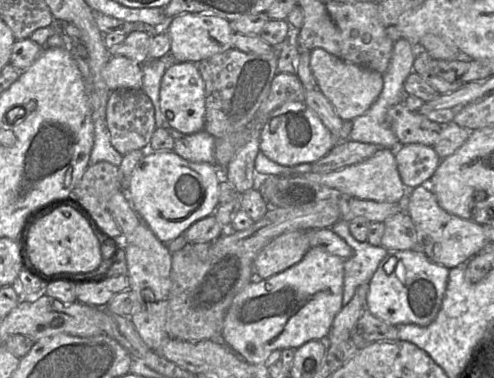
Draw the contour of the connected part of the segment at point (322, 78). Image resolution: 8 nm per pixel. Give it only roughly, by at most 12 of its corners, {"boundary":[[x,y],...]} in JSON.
{"boundary":[[310,51],[319,90],[342,121],[364,114],[383,88],[379,72]]}

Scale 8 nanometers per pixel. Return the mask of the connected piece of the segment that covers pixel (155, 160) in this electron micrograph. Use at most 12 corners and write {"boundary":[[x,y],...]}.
{"boundary":[[147,149],[127,199],[159,241],[218,207],[221,170]]}

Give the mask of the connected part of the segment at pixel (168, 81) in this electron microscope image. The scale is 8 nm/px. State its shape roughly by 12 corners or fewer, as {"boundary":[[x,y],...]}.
{"boundary":[[172,61],[159,96],[170,128],[204,130],[205,84],[195,63]]}

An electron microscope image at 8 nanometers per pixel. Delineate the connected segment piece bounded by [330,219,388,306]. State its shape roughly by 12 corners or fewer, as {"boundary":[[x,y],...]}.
{"boundary":[[349,222],[330,229],[352,249],[344,260],[342,304],[369,284],[388,250],[357,241]]}

